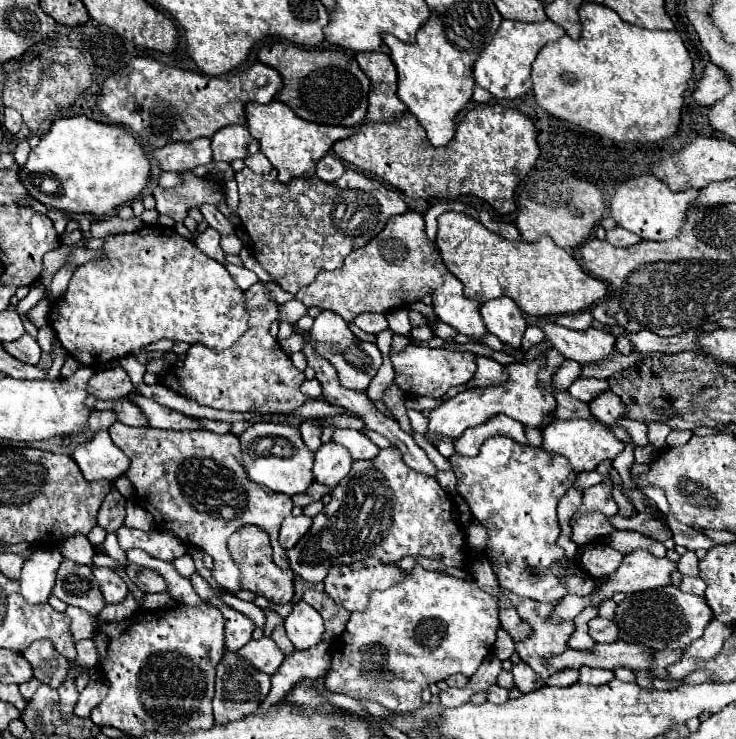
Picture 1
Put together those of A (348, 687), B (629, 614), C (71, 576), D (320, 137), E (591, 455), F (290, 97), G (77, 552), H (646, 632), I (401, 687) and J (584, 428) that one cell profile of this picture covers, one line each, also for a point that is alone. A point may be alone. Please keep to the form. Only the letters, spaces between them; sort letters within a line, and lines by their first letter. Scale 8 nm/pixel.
A I
B H
C
D
E J
F
G

